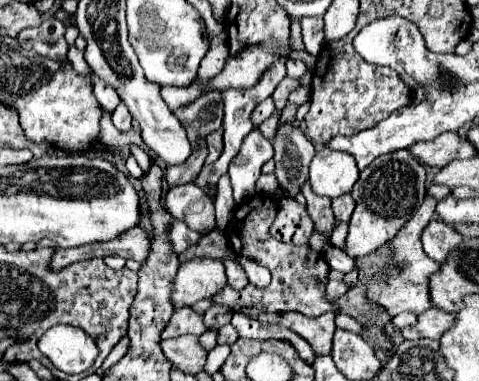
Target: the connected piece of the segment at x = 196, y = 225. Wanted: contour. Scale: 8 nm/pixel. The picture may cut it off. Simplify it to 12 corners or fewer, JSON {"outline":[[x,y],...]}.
{"outline":[[194,183],[172,187],[166,209],[194,231],[216,229],[214,201]]}

